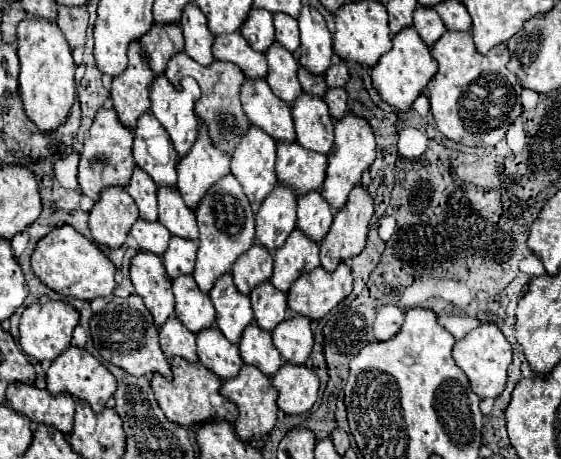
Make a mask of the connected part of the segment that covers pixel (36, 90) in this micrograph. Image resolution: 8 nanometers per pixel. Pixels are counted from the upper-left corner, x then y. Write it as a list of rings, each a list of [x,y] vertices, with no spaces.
[[[28,16],[18,26],[18,58],[20,58],[20,98],[26,116],[34,120],[38,130],[54,132],[68,118],[72,104],[76,102],[74,60],[72,50],[56,22]]]

